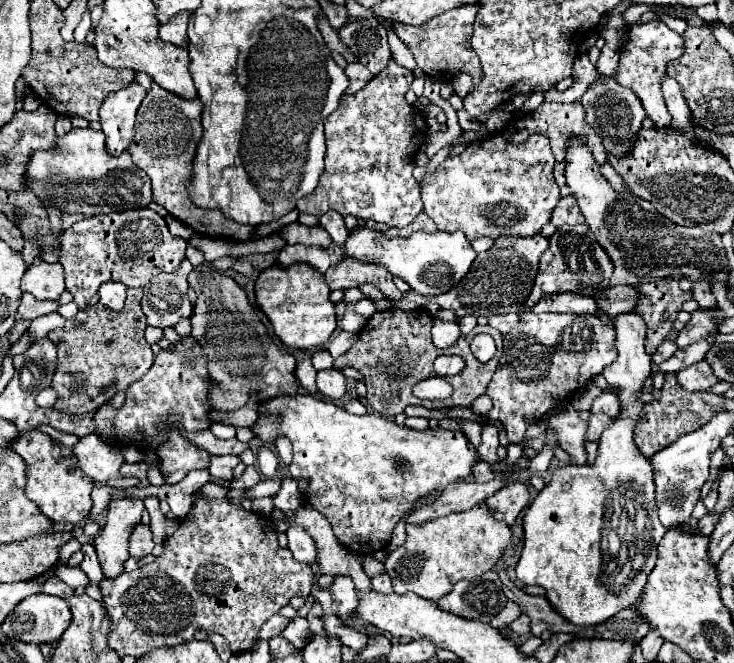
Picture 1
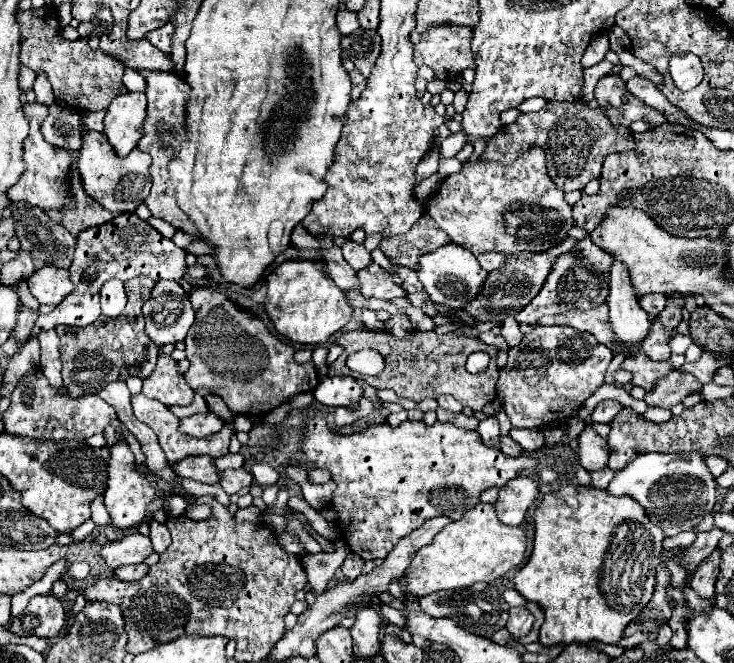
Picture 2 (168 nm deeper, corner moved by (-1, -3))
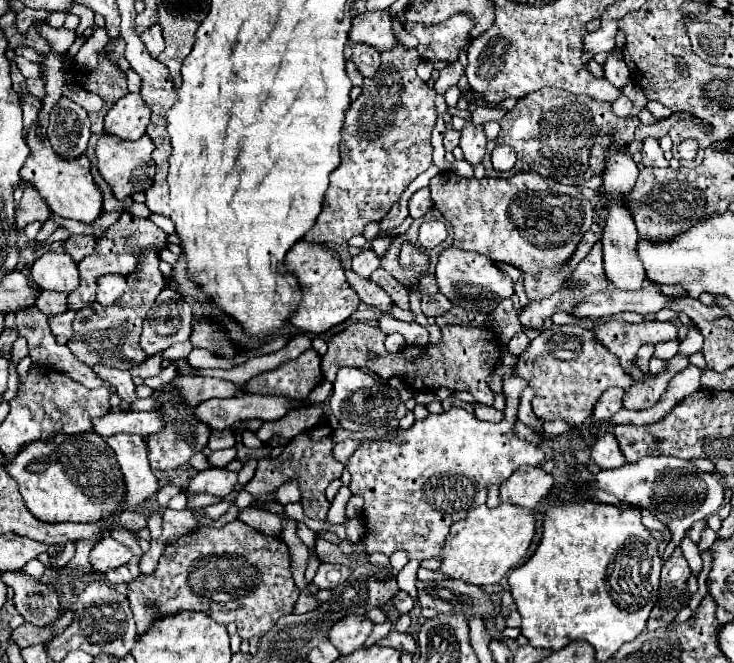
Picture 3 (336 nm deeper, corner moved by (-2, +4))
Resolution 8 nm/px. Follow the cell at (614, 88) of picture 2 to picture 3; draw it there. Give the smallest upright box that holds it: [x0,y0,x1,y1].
[603,52,631,88]

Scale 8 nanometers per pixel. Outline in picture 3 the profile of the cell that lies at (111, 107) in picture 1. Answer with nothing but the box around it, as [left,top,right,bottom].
[105,94,151,140]

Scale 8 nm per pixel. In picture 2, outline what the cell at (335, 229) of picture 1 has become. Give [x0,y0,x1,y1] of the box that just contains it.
[342,239,372,271]

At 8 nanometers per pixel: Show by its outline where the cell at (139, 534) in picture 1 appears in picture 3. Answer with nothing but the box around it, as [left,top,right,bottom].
[91,536,133,572]

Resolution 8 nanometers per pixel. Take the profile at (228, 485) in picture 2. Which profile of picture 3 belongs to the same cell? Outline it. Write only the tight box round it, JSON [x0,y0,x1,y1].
[189,468,237,498]

